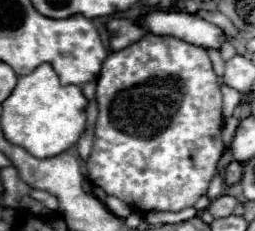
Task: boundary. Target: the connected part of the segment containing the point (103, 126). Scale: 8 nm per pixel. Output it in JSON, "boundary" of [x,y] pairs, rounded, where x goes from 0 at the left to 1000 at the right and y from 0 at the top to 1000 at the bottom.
{"boundary":[[[573,143],[549,177],[424,238],[384,333],[376,437],[384,515],[369,550],[369,628],[337,706],[345,766],[369,801],[557,922],[714,913],[753,896],[776,853],[816,827],[847,749],[847,706],[878,662],[878,619],[863,602],[878,506],[855,333],[808,212],[682,160]]]}

